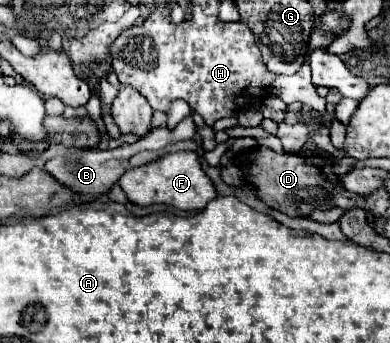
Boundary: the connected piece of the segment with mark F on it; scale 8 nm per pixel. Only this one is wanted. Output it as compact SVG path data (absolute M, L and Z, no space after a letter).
M193 151L173 153L145 167L127 169L119 179L119 185L125 191L127 199L139 207L163 203L163 205L173 205L181 211L195 211L195 209L203 209L211 199L217 197L211 179L199 167L199 159Z

